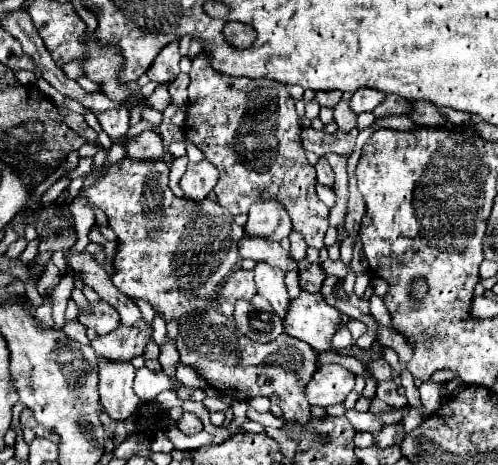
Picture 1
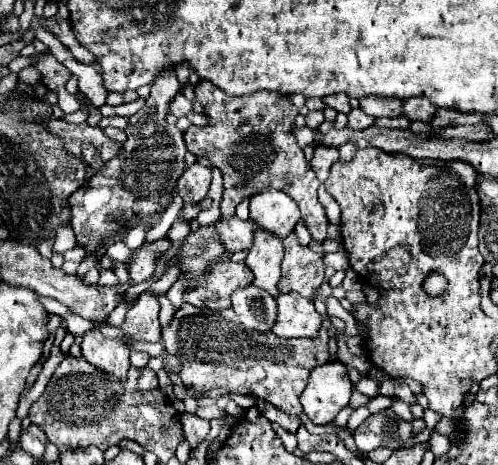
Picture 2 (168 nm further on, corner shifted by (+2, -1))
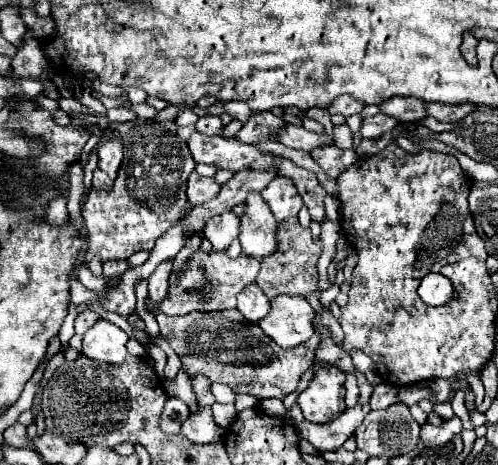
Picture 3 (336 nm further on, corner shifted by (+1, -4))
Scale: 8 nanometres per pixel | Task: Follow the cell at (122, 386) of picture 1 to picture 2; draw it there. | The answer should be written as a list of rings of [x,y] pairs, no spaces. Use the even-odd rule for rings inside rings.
[[[98,330],[86,332],[82,340],[82,356],[100,368],[106,376],[118,380],[120,384],[126,382],[126,374],[130,368],[130,350],[120,340],[104,338]]]

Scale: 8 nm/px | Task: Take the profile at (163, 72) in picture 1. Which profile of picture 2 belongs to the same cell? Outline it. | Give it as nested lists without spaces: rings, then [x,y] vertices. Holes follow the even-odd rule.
[[[166,68],[166,72],[162,72],[162,76],[154,80],[146,104],[130,118],[130,124],[126,128],[128,140],[122,156],[106,162],[104,168],[94,174],[84,188],[78,188],[74,196],[70,196],[68,204],[72,210],[72,228],[76,232],[78,246],[88,248],[86,254],[90,254],[104,236],[114,236],[116,232],[126,234],[146,214],[166,210],[172,202],[172,188],[184,172],[186,148],[176,146],[184,144],[182,134],[176,130],[176,126],[168,126],[164,122],[164,116],[168,110],[168,102],[178,90],[180,82],[174,68]]]

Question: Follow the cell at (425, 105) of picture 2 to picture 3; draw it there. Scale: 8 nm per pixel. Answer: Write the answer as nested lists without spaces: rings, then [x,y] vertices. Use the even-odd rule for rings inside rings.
[[[427,103],[427,115],[435,117],[437,121],[461,121],[469,113],[473,113],[477,107],[473,103],[459,103],[459,105],[449,105],[449,103]]]

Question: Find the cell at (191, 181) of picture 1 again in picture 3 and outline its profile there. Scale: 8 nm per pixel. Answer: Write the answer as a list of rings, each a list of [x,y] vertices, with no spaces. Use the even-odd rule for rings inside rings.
[[[191,173],[189,183],[187,183],[187,197],[193,205],[203,205],[209,199],[213,199],[215,195],[219,195],[219,183],[215,183],[215,179],[211,177],[203,177],[199,173]]]

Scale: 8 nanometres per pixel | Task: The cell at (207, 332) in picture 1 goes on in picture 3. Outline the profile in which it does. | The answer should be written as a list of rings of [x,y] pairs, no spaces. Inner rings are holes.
[[[237,309],[189,313],[183,317],[157,313],[157,323],[161,335],[171,343],[183,369],[191,377],[201,373],[209,377],[211,383],[223,383],[235,393],[249,393],[255,397],[285,397],[293,393],[301,375],[315,363],[315,349],[319,347],[319,333],[315,333],[293,349],[281,349],[257,325],[247,323]]]

